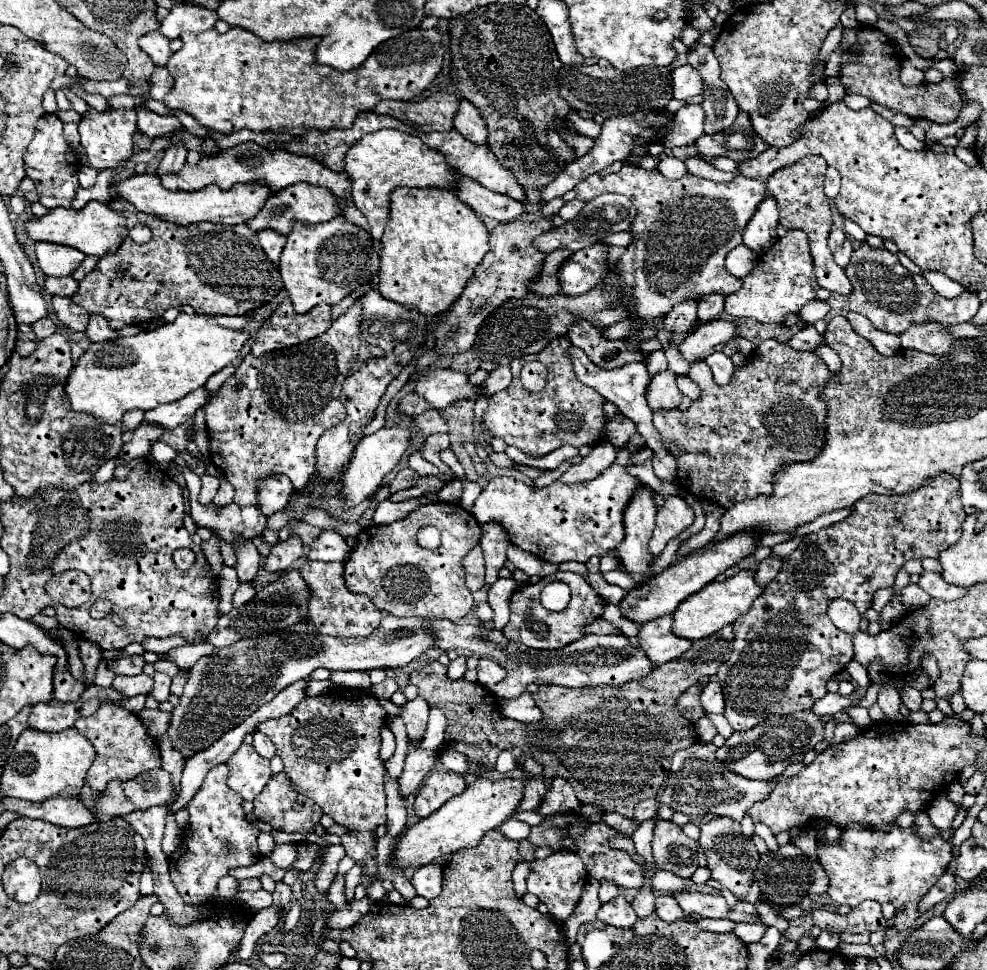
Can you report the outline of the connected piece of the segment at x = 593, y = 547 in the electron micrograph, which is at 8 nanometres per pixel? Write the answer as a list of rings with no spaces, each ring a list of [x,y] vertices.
[[[628,449],[620,451],[614,465],[600,473],[600,477],[576,485],[564,485],[556,481],[538,489],[528,487],[512,475],[494,477],[476,499],[472,515],[478,523],[500,523],[516,547],[550,563],[586,563],[592,555],[602,557],[608,551],[614,551],[624,539],[622,513],[634,489],[638,487],[638,479],[624,471],[624,467],[630,463],[628,455]]]

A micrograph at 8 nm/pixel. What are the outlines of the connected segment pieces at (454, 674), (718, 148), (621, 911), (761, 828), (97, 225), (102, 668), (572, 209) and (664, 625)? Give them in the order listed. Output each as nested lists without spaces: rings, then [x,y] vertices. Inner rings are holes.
[[[458,657],[448,665],[448,679],[456,681],[464,675],[464,671],[466,671],[466,657]]]
[[[740,111],[734,125],[724,133],[702,135],[694,143],[702,155],[702,159],[712,165],[716,157],[730,157],[734,161],[744,161],[750,157],[760,155],[768,145],[754,133],[750,119],[746,113]]]
[[[616,897],[598,909],[598,919],[612,927],[632,927],[638,917],[624,897]]]
[[[755,823],[755,833],[765,841],[769,850],[776,851],[779,848],[779,844],[777,843],[773,833],[763,823]]]
[[[96,201],[88,203],[80,211],[56,207],[56,209],[50,209],[40,219],[30,215],[30,219],[24,223],[24,231],[32,241],[68,245],[68,247],[74,247],[74,249],[82,251],[84,255],[96,255],[96,257],[102,257],[104,253],[114,253],[128,233],[124,217],[120,213],[112,211],[106,203],[96,203]]]
[[[100,659],[98,667],[96,667],[94,683],[96,683],[96,685],[100,685],[100,687],[110,687],[110,685],[112,685],[112,681],[114,681],[114,675],[116,675],[116,673],[112,673],[112,669],[108,669],[106,661],[104,661],[104,659]]]
[[[572,199],[572,201],[568,201],[560,211],[558,211],[558,215],[564,219],[564,221],[570,221],[570,219],[574,219],[576,215],[578,215],[578,211],[584,207],[584,201],[578,201],[578,199]]]
[[[672,615],[640,625],[640,631],[636,637],[640,641],[640,649],[654,665],[672,661],[690,649],[688,639],[676,637],[672,633]]]

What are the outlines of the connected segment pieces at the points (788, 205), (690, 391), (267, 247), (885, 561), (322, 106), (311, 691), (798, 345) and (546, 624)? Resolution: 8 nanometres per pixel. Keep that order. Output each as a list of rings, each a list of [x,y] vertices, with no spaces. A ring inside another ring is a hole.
[[[808,155],[808,157],[802,157],[800,161],[796,161],[796,165],[788,165],[788,169],[780,169],[780,171],[772,173],[766,187],[768,187],[768,193],[780,205],[780,225],[786,229],[800,229],[808,235],[818,285],[828,291],[850,295],[852,285],[850,285],[848,277],[844,275],[844,271],[834,263],[832,253],[826,247],[826,239],[832,229],[832,207],[830,207],[830,199],[824,195],[826,167],[828,165],[822,157]]]
[[[678,375],[676,377],[676,381],[678,381],[678,389],[684,393],[684,395],[688,395],[690,399],[698,399],[698,387],[690,381],[690,379],[686,379],[686,375]]]
[[[266,229],[266,231],[260,231],[258,233],[258,243],[260,247],[264,249],[264,253],[268,255],[268,259],[278,267],[278,261],[280,261],[280,253],[284,249],[284,243],[286,243],[286,237],[272,231],[272,229]]]
[[[948,473],[930,477],[920,489],[890,495],[890,501],[882,501],[882,495],[872,495],[856,501],[850,515],[818,533],[804,537],[792,555],[784,559],[784,569],[766,585],[764,593],[752,603],[752,609],[734,621],[734,645],[730,661],[720,665],[718,681],[722,685],[726,711],[724,717],[734,731],[748,731],[756,727],[768,715],[788,715],[808,709],[816,699],[826,695],[826,681],[834,677],[854,657],[852,639],[844,631],[836,629],[826,609],[836,597],[848,599],[856,605],[860,615],[872,605],[872,597],[882,587],[892,587],[898,569],[910,559],[938,557],[940,551],[952,547],[962,535],[962,521],[966,517],[960,503],[960,483]]]
[[[230,27],[226,33],[208,29],[204,33],[184,33],[180,37],[184,47],[168,59],[168,71],[174,77],[174,87],[166,95],[164,103],[170,109],[190,113],[200,125],[220,131],[234,133],[240,129],[250,131],[276,131],[276,129],[348,129],[352,127],[360,111],[370,111],[382,99],[410,101],[420,95],[432,79],[440,73],[446,45],[438,29],[410,29],[394,39],[378,45],[370,57],[356,71],[336,71],[328,65],[318,65],[314,49],[320,39],[296,37],[288,41],[266,43],[246,29]]]
[[[308,681],[308,689],[306,689],[306,697],[316,697],[320,693],[328,693],[328,689],[332,689],[332,681]]]
[[[806,325],[804,329],[800,329],[790,341],[788,345],[796,351],[812,351],[814,347],[818,347],[824,341],[824,337],[814,329],[814,325]]]
[[[558,571],[554,575],[542,577],[534,585],[532,583],[520,585],[514,591],[514,595],[510,597],[510,621],[502,629],[502,633],[506,635],[506,639],[518,641],[518,643],[522,643],[526,647],[532,647],[532,649],[560,649],[560,647],[584,637],[582,627],[586,623],[592,623],[594,619],[602,617],[602,607],[604,605],[606,605],[604,599],[586,583],[586,579],[582,575]],[[550,581],[564,581],[564,583],[568,583],[568,587],[572,591],[572,599],[570,599],[570,603],[568,603],[568,607],[564,611],[558,611],[558,613],[556,611],[548,611],[540,603],[540,591]]]

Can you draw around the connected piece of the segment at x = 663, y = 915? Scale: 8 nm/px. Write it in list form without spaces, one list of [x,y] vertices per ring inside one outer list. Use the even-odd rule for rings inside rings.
[[[658,895],[656,915],[664,921],[676,921],[676,919],[682,919],[686,913],[680,909],[680,905],[676,905],[676,899],[672,895]]]

